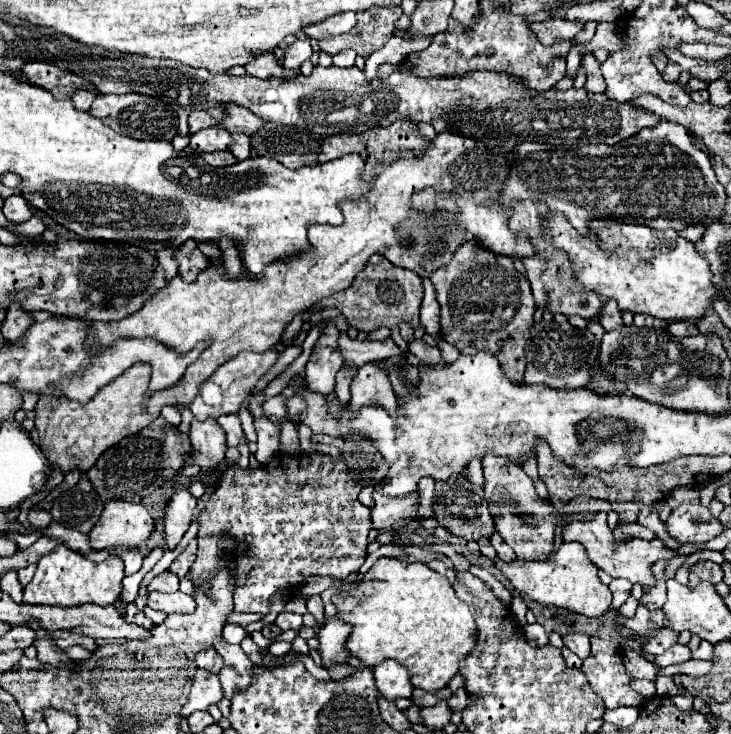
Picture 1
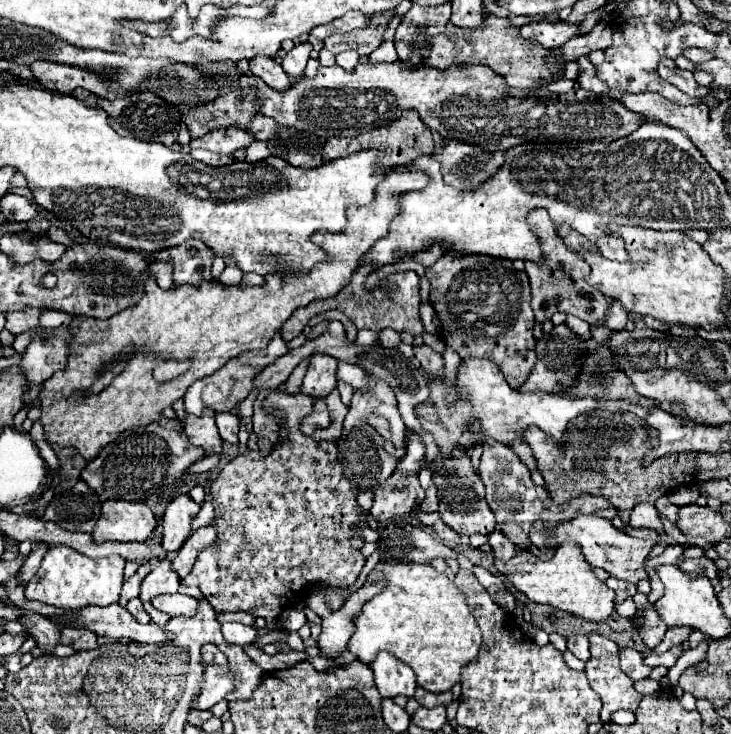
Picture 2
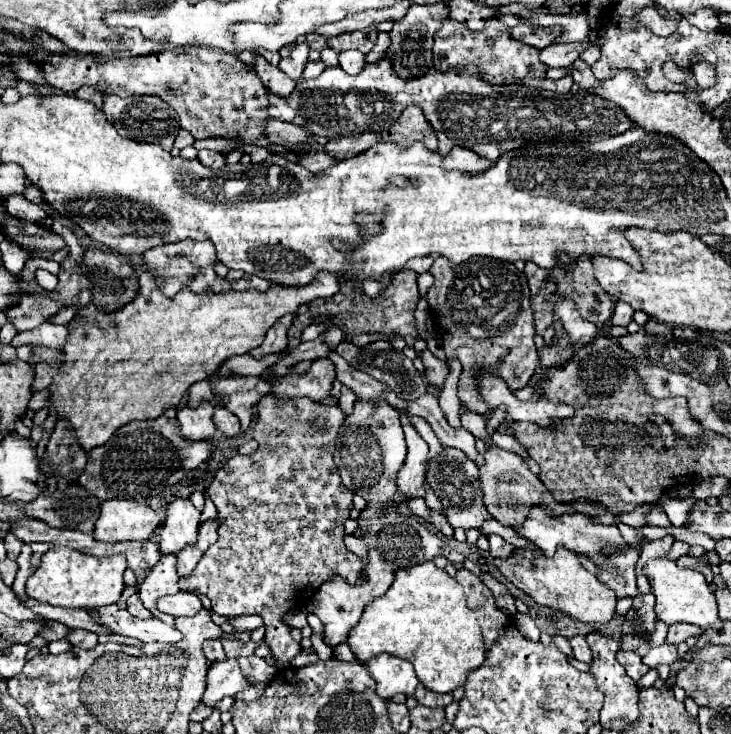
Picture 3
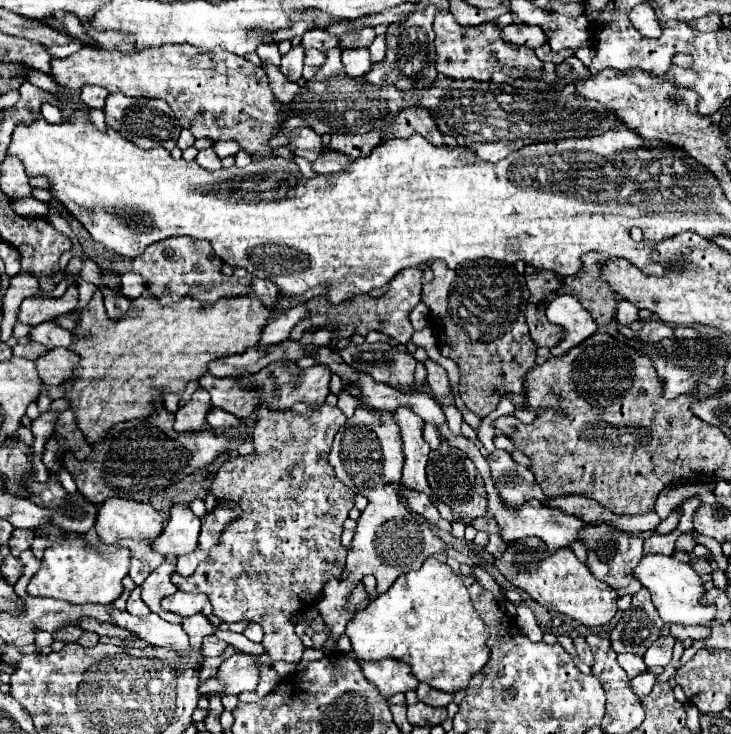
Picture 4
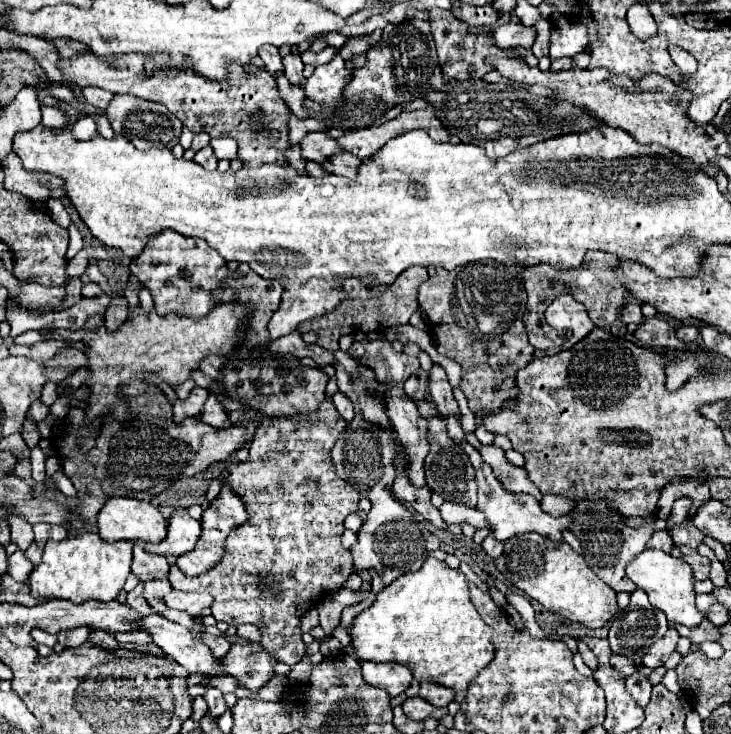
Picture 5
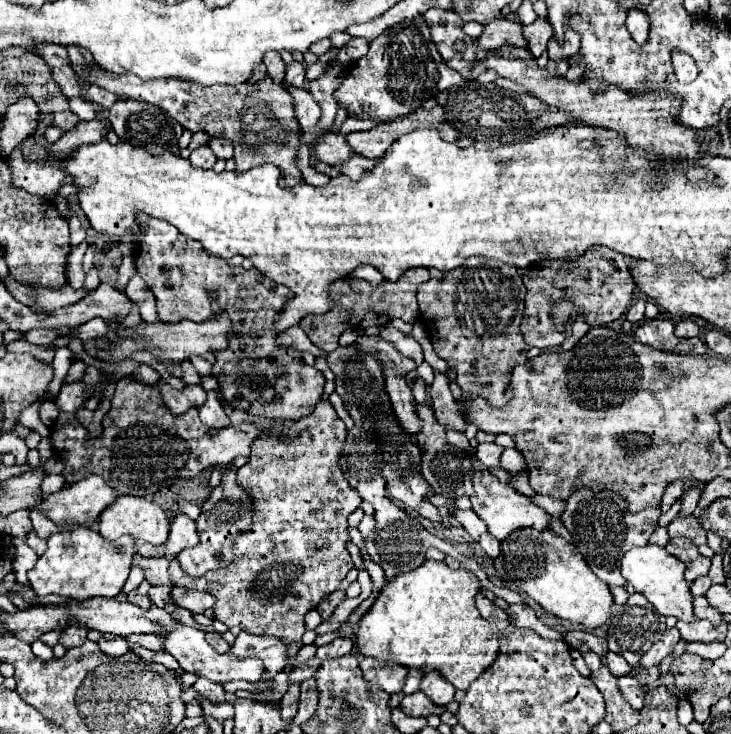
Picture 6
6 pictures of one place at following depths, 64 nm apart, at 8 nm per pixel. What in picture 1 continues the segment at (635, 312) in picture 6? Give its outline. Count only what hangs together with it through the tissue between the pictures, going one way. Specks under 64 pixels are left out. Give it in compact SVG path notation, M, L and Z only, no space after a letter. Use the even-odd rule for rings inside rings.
M606 300L602 310L600 310L600 316L598 316L598 322L604 326L606 332L612 332L612 330L618 330L622 328L622 312L618 310L616 306L616 300Z

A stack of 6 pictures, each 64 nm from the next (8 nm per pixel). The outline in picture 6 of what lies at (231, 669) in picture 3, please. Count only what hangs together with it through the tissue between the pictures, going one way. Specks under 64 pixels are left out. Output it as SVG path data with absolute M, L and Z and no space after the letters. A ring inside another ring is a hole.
M240 632L230 652L232 656L240 656L240 660L244 658L262 660L266 672L262 680L274 678L274 674L286 666L286 646L280 640L274 640L272 636L254 636L248 632Z

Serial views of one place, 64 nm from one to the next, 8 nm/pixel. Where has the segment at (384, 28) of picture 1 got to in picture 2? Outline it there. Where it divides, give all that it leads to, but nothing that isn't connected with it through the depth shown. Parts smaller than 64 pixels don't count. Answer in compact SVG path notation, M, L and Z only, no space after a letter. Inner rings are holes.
M374 12L368 14L368 24L364 28L346 32L346 34L334 34L324 40L324 48L332 54L338 54L342 50L358 50L360 56L368 56L384 42L384 32L388 28L388 22L394 18L394 12Z

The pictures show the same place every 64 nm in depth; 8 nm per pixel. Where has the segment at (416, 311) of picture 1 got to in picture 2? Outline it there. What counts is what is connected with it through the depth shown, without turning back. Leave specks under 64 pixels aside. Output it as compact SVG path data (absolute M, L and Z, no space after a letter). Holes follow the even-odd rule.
M364 264L364 268L358 268L352 276L352 282L342 290L338 292L334 298L326 298L326 300L314 300L312 304L304 306L304 308L298 308L290 320L284 322L282 326L282 340L290 342L292 338L296 338L304 326L308 324L308 320L314 316L314 314L320 314L320 312L326 312L330 308L336 308L340 312L344 312L354 324L358 330L362 328L368 328L368 330L374 330L374 332L380 332L384 328L392 328L396 332L412 332L414 336L416 334L422 334L424 332L424 326L422 326L422 320L418 316L418 306L420 306L420 276L412 270L408 272L398 272L398 274L390 274L388 278L384 278L382 282L378 282L374 288L366 288L366 276L370 274L372 270L368 268L368 264Z

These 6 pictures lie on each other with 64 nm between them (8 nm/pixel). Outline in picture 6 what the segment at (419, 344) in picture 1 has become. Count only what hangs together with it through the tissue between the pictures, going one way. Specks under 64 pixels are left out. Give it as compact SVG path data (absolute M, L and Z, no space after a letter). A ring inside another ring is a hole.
M434 372L434 382L430 386L430 396L432 396L432 410L436 420L442 426L454 426L456 430L464 430L464 416L456 404L456 400L450 394L448 388L448 378L442 372Z

